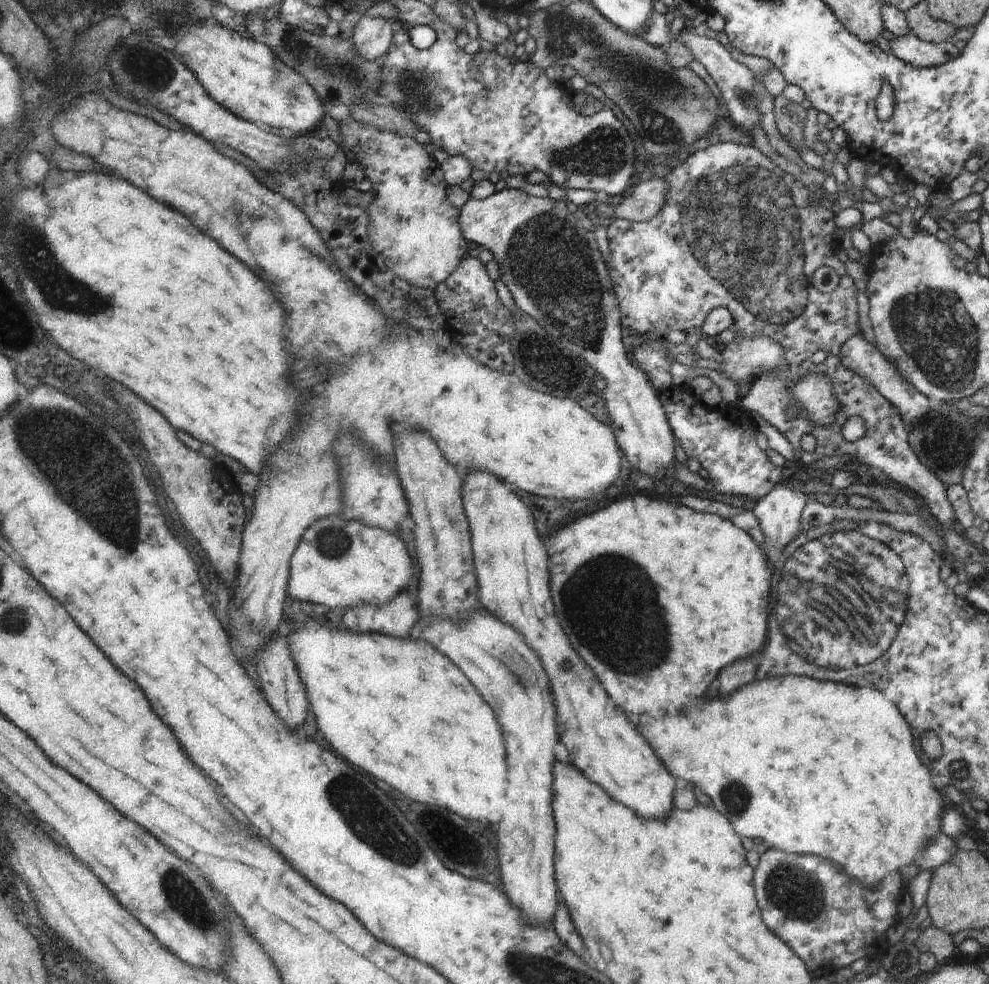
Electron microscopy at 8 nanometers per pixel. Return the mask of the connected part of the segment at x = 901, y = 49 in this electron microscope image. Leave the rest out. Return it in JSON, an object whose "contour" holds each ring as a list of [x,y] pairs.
{"contour":[[[911,32],[901,38],[895,38],[893,42],[889,42],[889,46],[891,46],[893,56],[897,56],[899,60],[903,60],[905,64],[909,64],[911,68],[917,68],[917,70],[943,66],[945,62],[951,62],[953,58],[957,58],[961,54],[957,50],[957,46],[951,42],[929,44],[929,42],[919,40]]]}

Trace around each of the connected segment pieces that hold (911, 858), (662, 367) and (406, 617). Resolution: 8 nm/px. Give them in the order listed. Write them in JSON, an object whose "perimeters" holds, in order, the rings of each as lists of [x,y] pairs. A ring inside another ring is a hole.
{"perimeters":[[[[781,676],[781,678],[761,680],[761,682],[743,686],[743,688],[739,688],[729,698],[729,702],[721,702],[717,698],[711,704],[691,700],[679,714],[665,714],[663,718],[637,716],[639,724],[635,728],[651,744],[653,752],[665,764],[669,774],[673,774],[681,784],[685,782],[691,788],[695,786],[705,796],[709,796],[709,800],[713,802],[713,808],[717,808],[717,812],[721,812],[729,820],[731,830],[741,838],[751,838],[753,842],[761,842],[769,850],[775,846],[775,850],[781,850],[781,852],[811,854],[811,856],[819,856],[819,858],[823,856],[825,860],[835,862],[839,868],[843,864],[845,874],[851,880],[855,880],[871,890],[873,890],[873,886],[877,888],[879,882],[885,882],[885,878],[889,874],[897,874],[903,866],[913,866],[919,860],[919,854],[925,850],[921,846],[923,844],[929,846],[929,842],[937,834],[941,834],[941,814],[945,810],[943,810],[943,798],[941,798],[943,792],[937,792],[927,768],[919,762],[919,756],[913,748],[911,730],[909,730],[903,714],[899,714],[901,710],[897,708],[897,704],[889,702],[885,698],[885,694],[881,694],[879,690],[871,690],[865,686],[863,688],[845,686],[845,684],[837,684],[837,682],[817,682],[813,678],[801,678],[801,676]]],[[[651,330],[639,336],[639,342],[631,348],[631,358],[639,364],[639,370],[647,376],[651,388],[657,392],[657,398],[665,410],[665,420],[679,442],[681,450],[685,452],[687,460],[693,460],[707,472],[707,484],[713,486],[715,492],[721,496],[741,496],[751,498],[753,502],[759,502],[763,496],[767,496],[779,482],[781,482],[781,468],[773,466],[765,452],[757,446],[755,434],[757,424],[749,414],[743,410],[733,410],[725,406],[717,406],[713,410],[705,408],[701,400],[695,398],[691,388],[677,388],[671,382],[671,362],[673,358],[667,352],[665,338],[659,334],[659,330]],[[677,396],[683,396],[681,400],[673,400]]],[[[403,592],[391,604],[381,606],[381,608],[375,608],[375,606],[347,608],[345,628],[349,632],[359,632],[359,634],[383,634],[383,636],[391,636],[391,638],[409,638],[409,636],[415,636],[419,618],[421,618],[421,614],[415,614],[415,600],[407,592]]]]}

